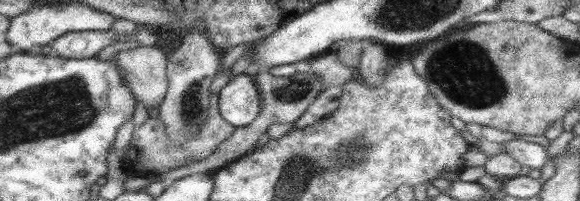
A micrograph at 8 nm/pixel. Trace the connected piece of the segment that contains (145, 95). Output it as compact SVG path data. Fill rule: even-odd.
M155 45L121 49L111 59L123 85L142 107L157 107L166 93L166 55Z

